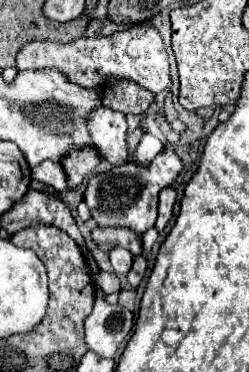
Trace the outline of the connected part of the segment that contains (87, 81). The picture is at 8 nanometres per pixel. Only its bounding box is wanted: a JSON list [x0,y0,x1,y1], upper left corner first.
[16,22,170,94]

